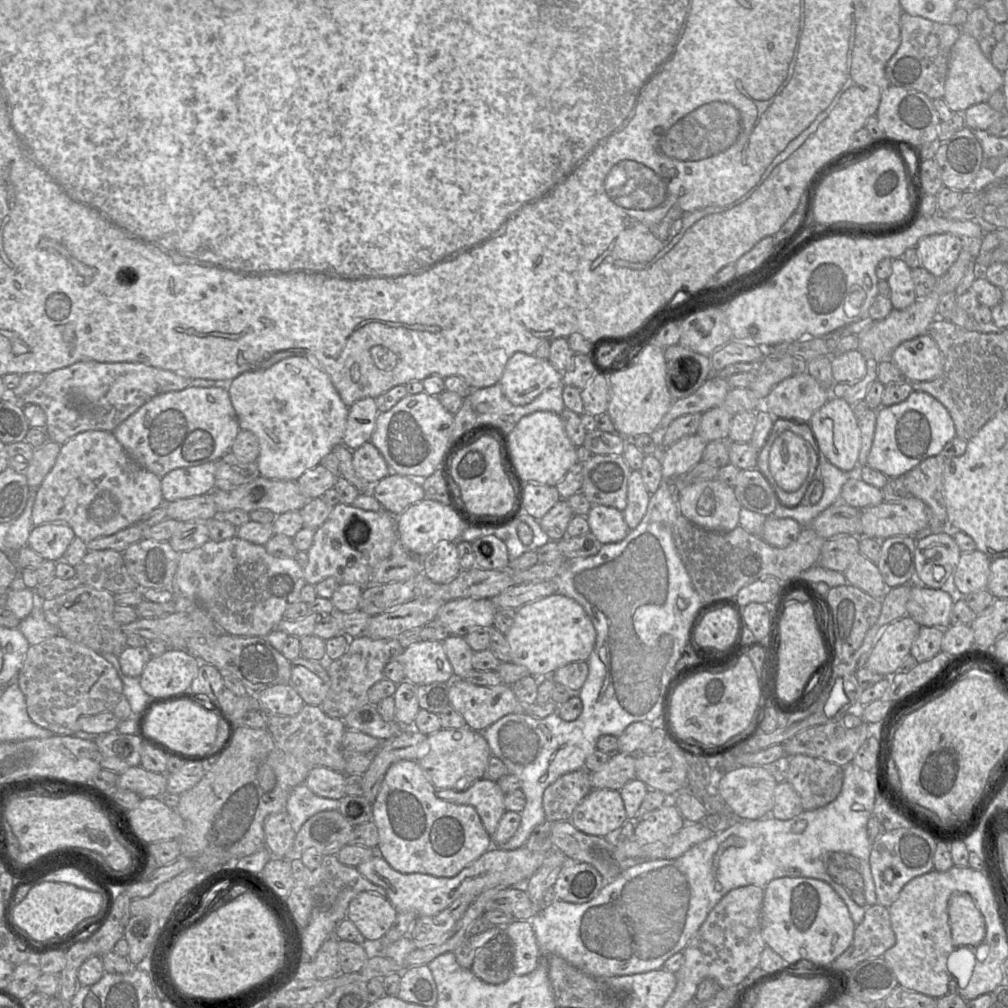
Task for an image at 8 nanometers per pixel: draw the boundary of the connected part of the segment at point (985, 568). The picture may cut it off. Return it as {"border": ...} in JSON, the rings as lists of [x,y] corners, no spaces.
{"border":[[[980,550],[962,553],[954,571],[954,583],[963,594],[987,588],[991,559]]]}

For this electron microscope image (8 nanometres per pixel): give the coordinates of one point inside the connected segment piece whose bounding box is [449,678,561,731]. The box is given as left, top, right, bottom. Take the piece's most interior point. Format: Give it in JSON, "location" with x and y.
{"location":[481,706]}

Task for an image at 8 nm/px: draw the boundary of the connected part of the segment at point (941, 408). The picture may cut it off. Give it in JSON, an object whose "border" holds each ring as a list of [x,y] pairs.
{"border":[[[912,391],[906,400],[877,410],[867,465],[888,478],[897,478],[925,459],[938,455],[955,436],[954,422],[945,406],[928,393]]]}

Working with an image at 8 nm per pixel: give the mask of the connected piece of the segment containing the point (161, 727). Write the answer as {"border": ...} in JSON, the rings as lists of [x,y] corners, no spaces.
{"border":[[[179,700],[153,707],[142,720],[141,733],[146,739],[169,750],[192,755],[204,754],[219,747],[227,735],[227,726],[219,723],[215,713],[189,700]]]}

